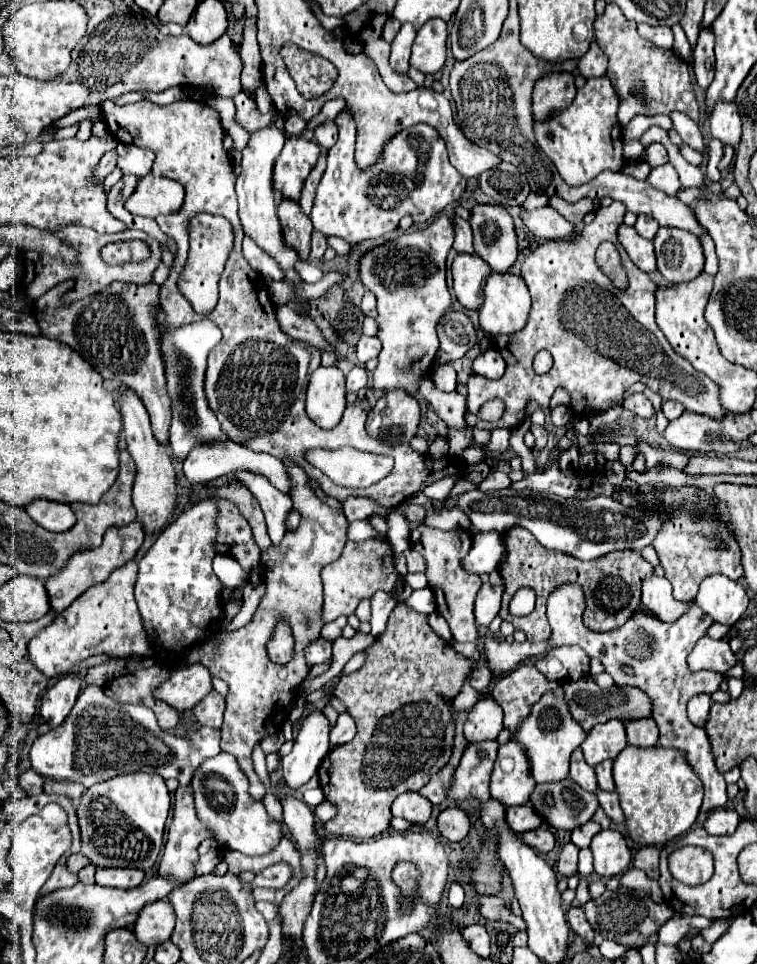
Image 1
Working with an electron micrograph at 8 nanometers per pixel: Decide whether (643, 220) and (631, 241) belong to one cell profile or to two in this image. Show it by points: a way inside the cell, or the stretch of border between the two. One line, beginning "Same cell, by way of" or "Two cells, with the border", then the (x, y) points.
Two cells, with the border (634, 226), (636, 228), (636, 231), (642, 237), (645, 237), (649, 240), (653, 240)

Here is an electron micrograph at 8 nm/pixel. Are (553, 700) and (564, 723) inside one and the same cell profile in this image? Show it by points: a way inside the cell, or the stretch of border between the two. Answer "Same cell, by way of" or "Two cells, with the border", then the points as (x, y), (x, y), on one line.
Same cell, by way of (563, 711)

